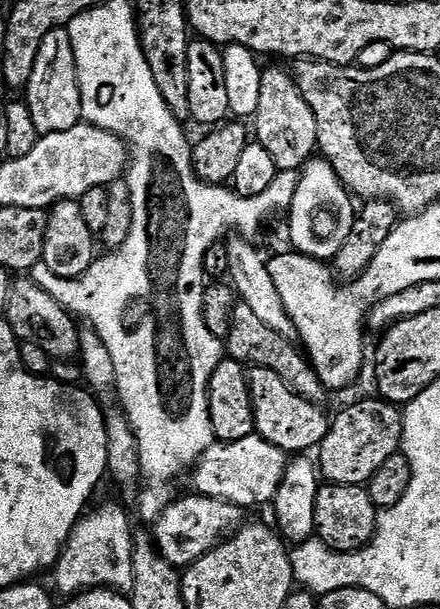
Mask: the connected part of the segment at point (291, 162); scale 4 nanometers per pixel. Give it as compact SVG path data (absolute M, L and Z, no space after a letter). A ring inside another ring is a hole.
M273 66L262 73L262 87L259 95L259 106L255 115L257 134L255 140L271 152L278 171L300 171L310 159L318 153L317 121L315 112L303 100L303 92L297 86L297 80L288 69L280 70Z

